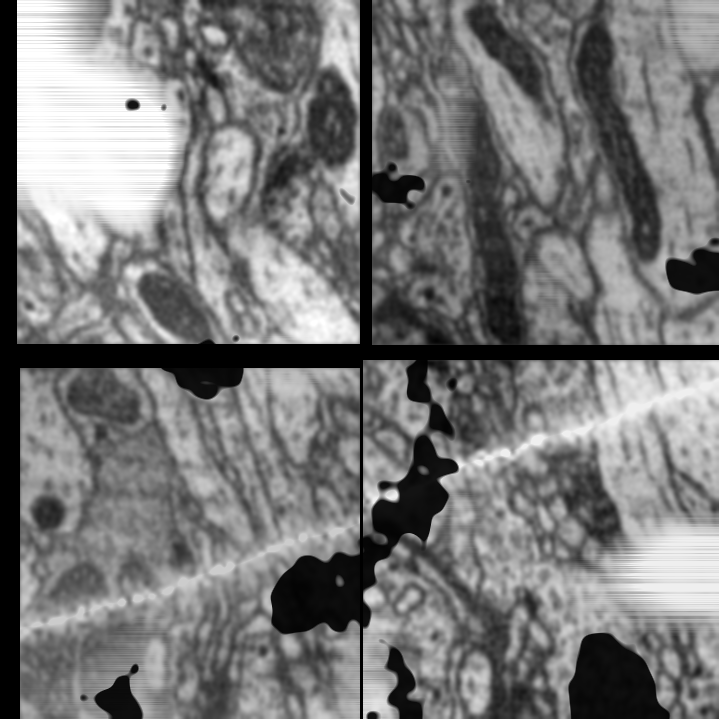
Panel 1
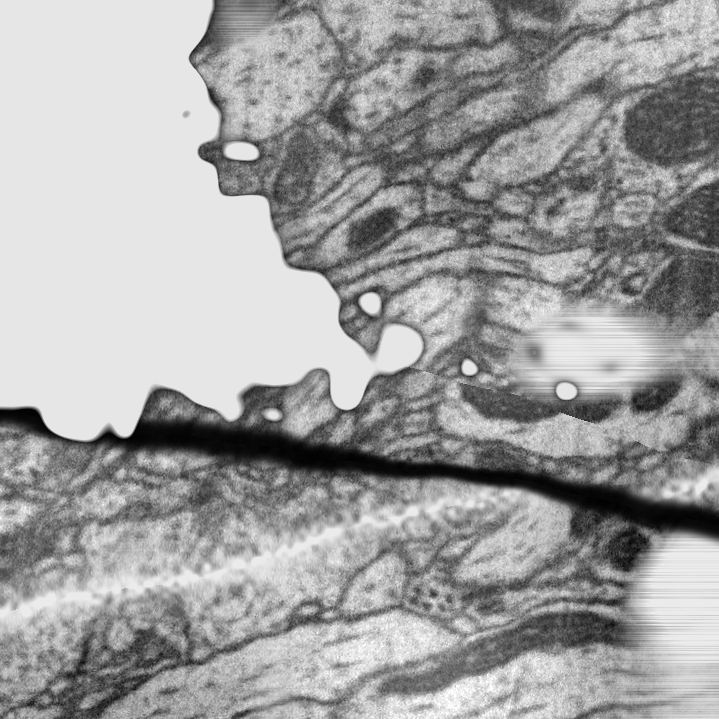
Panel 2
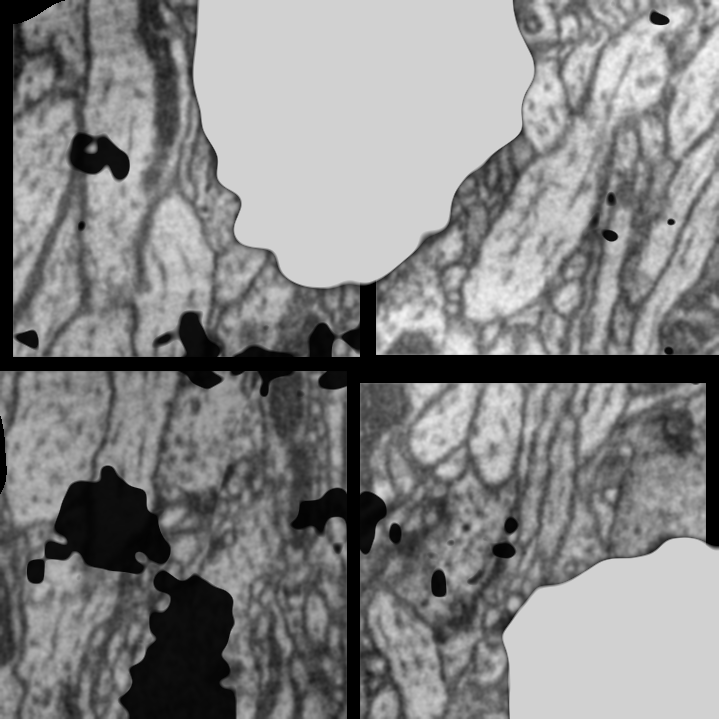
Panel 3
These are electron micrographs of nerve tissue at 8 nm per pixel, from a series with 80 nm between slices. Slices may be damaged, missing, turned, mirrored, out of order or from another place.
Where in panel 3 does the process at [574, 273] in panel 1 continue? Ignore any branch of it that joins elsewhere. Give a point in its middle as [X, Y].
[237, 268]

